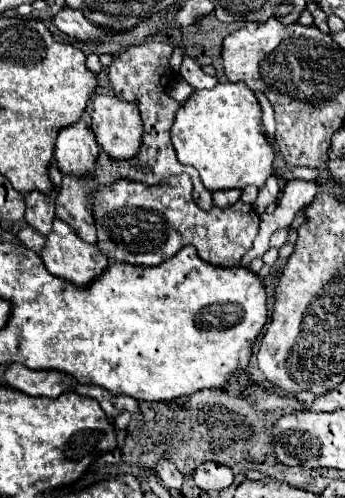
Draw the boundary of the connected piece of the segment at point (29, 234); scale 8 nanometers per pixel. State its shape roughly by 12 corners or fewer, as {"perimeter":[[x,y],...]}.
{"perimeter":[[32,226],[18,232],[22,244],[30,250],[42,250],[44,236]]}

